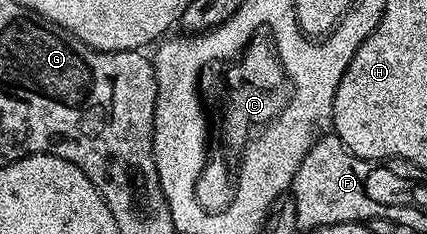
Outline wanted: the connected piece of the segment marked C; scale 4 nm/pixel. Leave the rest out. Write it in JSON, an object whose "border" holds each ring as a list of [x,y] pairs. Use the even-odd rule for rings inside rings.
{"border":[[[267,23],[255,25],[245,43],[227,57],[207,59],[195,77],[197,115],[203,121],[203,157],[193,179],[193,199],[205,215],[223,215],[237,199],[247,151],[265,137],[265,133],[285,117],[285,111],[297,101],[297,89],[291,75],[283,69],[283,55],[271,41]]]}

